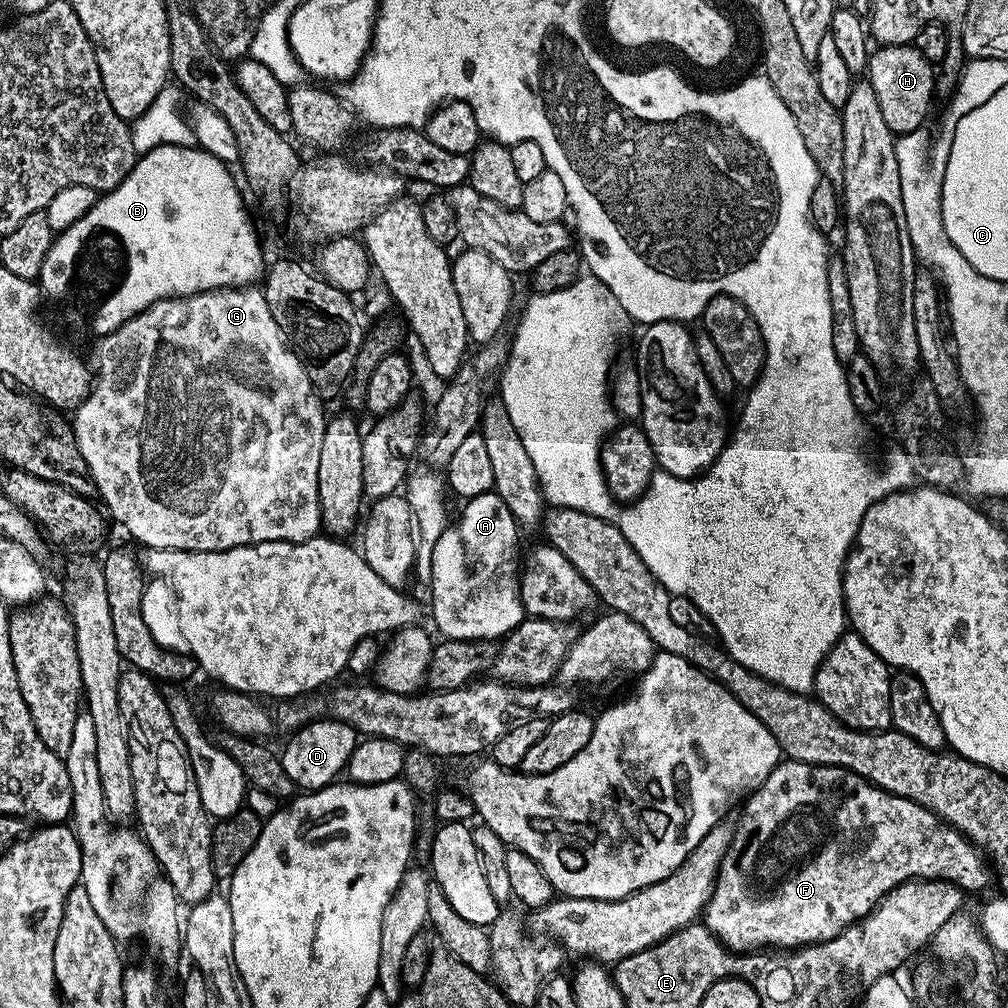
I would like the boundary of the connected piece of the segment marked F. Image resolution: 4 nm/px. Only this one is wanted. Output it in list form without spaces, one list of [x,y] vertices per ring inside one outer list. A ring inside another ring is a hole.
[[[787,758],[781,759],[776,769],[766,778],[766,782],[762,782],[762,786],[751,793],[743,804],[744,813],[741,814],[740,821],[735,821],[732,841],[720,863],[720,872],[716,876],[712,896],[708,899],[708,905],[704,907],[702,913],[702,923],[705,927],[709,928],[717,939],[733,952],[750,953],[753,950],[764,949],[795,950],[807,948],[809,944],[820,944],[824,940],[834,938],[839,932],[855,924],[857,920],[863,920],[864,917],[869,916],[885,894],[907,880],[949,880],[968,894],[980,892],[988,884],[990,868],[985,857],[980,849],[970,843],[957,828],[953,828],[951,824],[945,824],[940,817],[912,800],[883,792],[881,788],[877,788],[875,784],[869,784],[859,774],[850,772],[847,768],[835,768],[832,764],[807,764]]]

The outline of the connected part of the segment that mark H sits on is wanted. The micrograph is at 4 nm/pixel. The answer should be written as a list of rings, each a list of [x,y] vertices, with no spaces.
[[[886,44],[877,47],[869,55],[866,79],[872,84],[877,94],[882,115],[892,133],[917,132],[919,128],[925,127],[924,119],[927,118],[928,111],[932,108],[932,91],[935,93],[938,88],[937,77],[935,75],[932,77],[932,68],[934,68],[933,61],[928,60],[912,44]]]

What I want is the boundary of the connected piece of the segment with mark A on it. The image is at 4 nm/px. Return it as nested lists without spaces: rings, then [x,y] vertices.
[[[495,490],[467,501],[460,521],[445,528],[433,548],[430,620],[449,640],[496,640],[526,618],[520,601],[520,532],[506,502]]]

